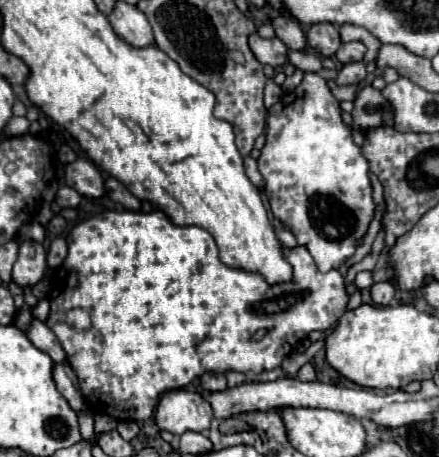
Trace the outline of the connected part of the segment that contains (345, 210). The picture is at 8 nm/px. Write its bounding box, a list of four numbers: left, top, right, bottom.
[259,73,375,271]

